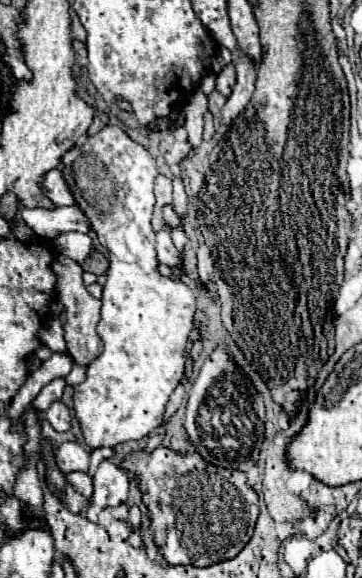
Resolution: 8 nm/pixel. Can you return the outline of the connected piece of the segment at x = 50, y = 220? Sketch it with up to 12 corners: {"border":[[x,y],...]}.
{"border":[[77,206],[25,208],[23,220],[41,238],[91,232]]}

